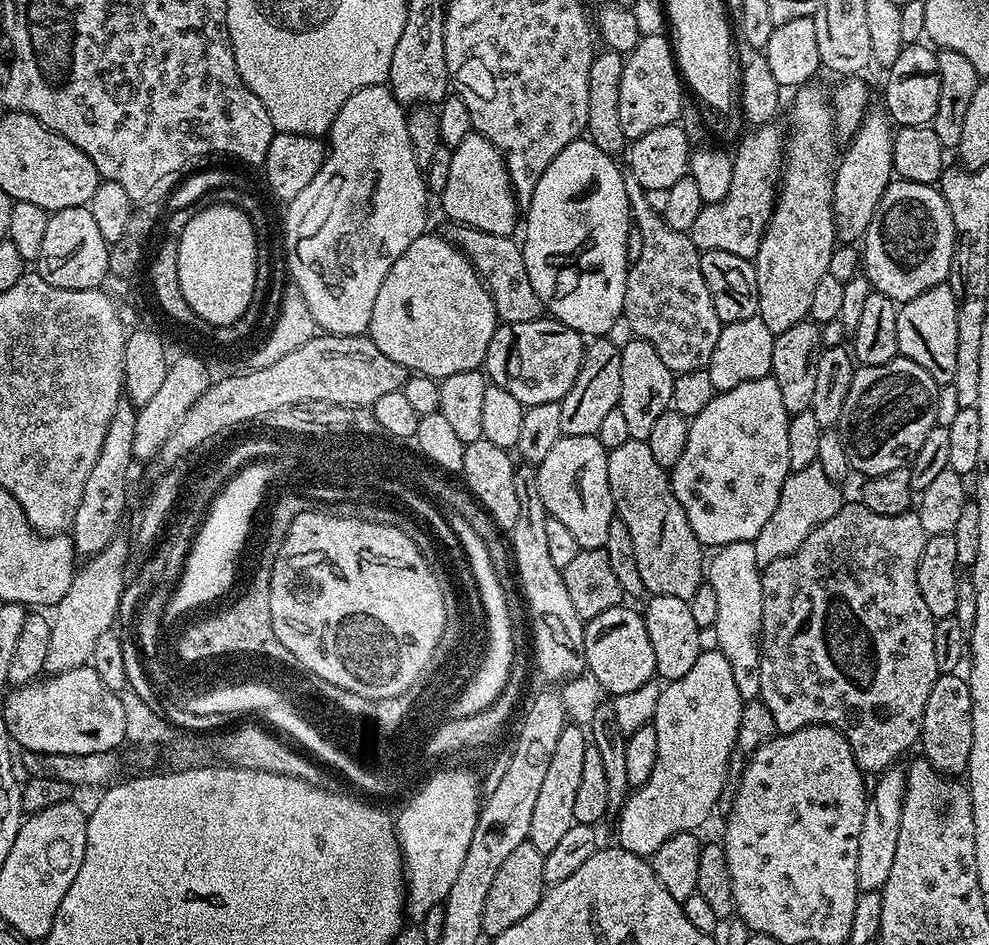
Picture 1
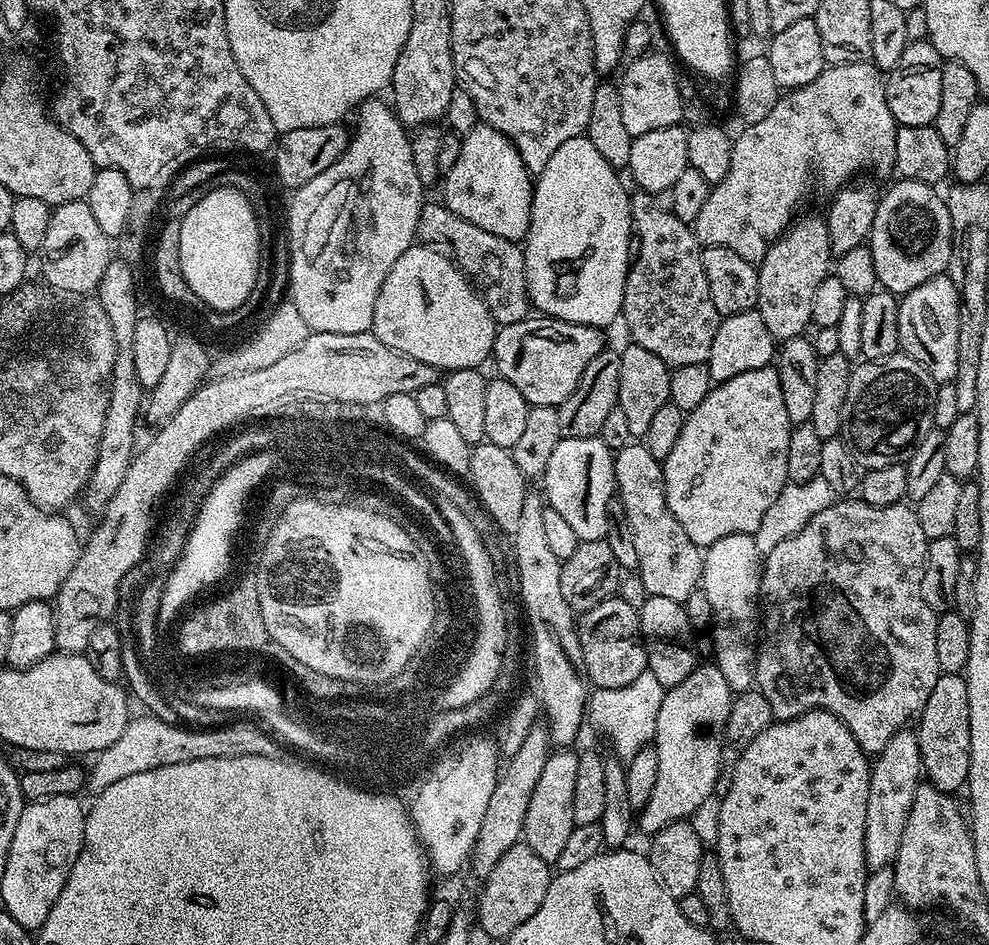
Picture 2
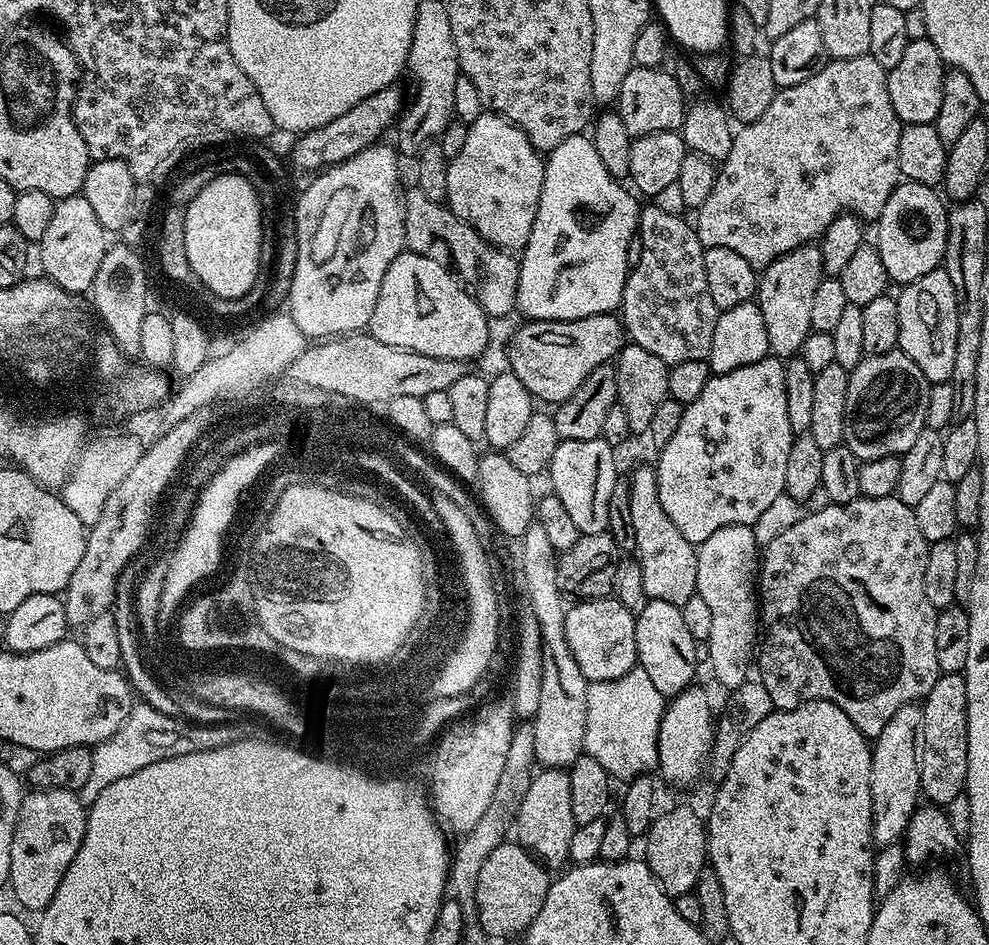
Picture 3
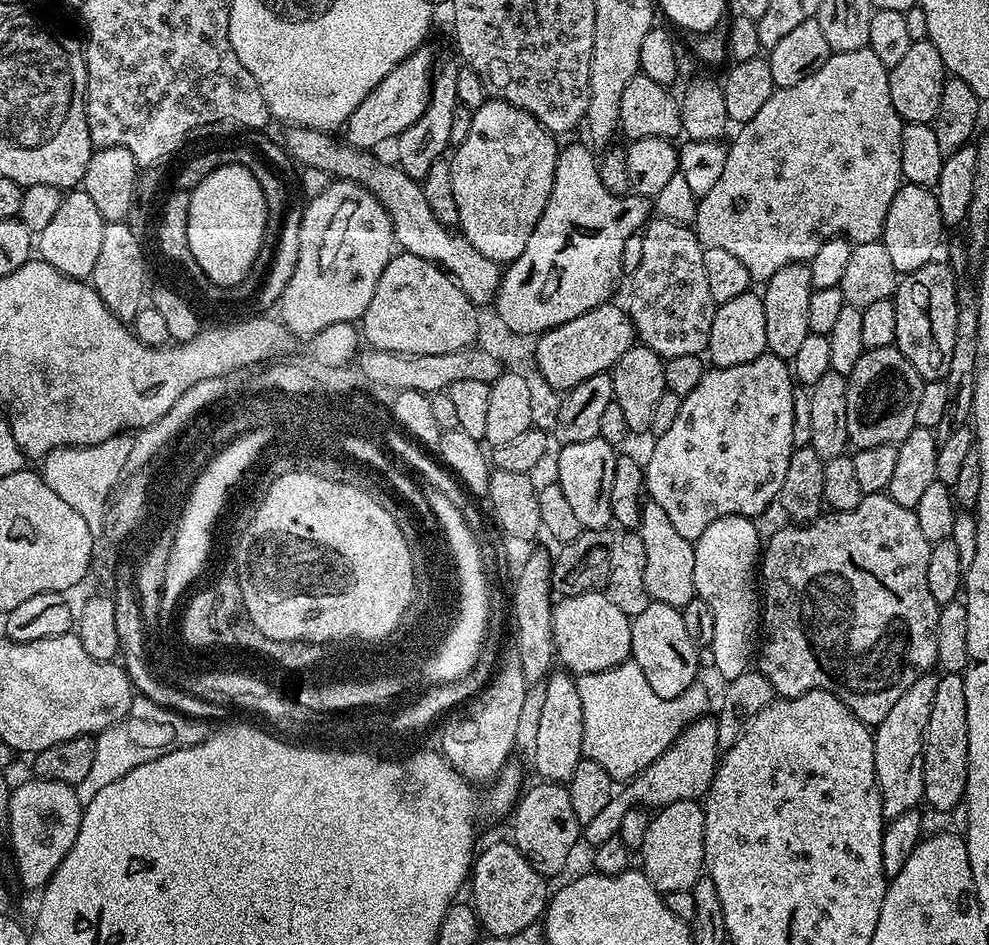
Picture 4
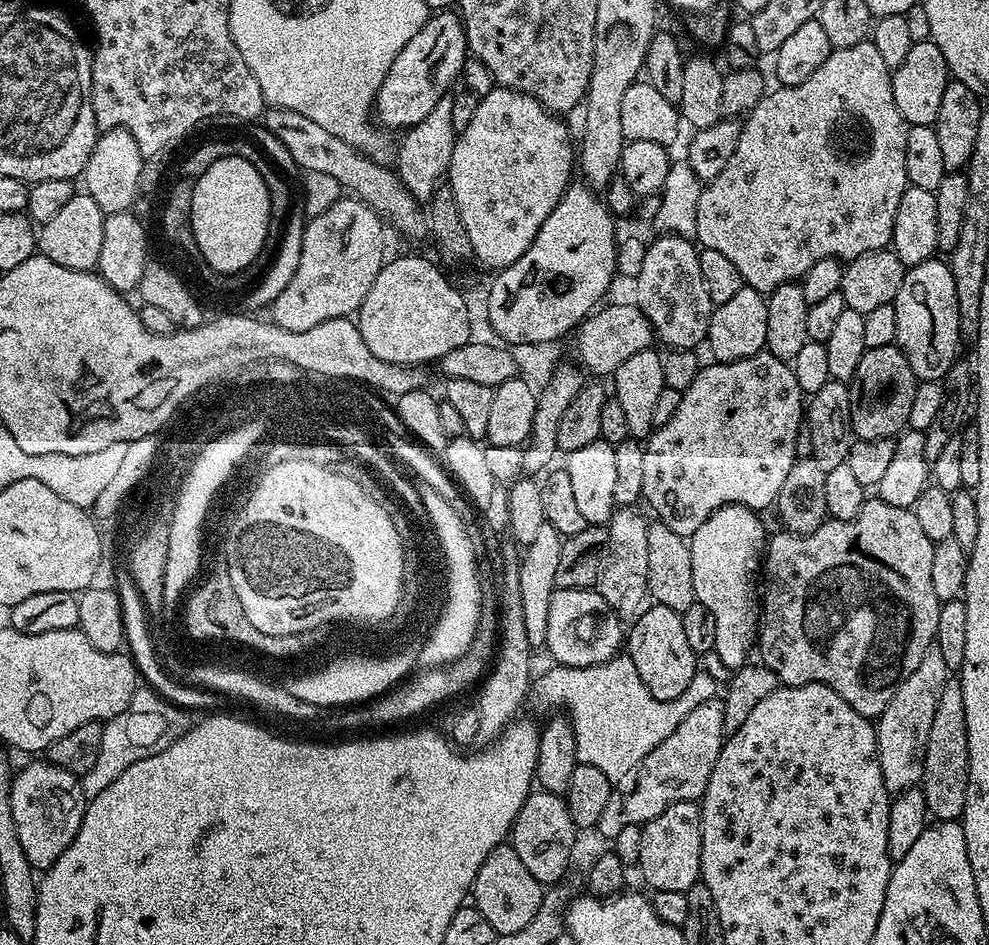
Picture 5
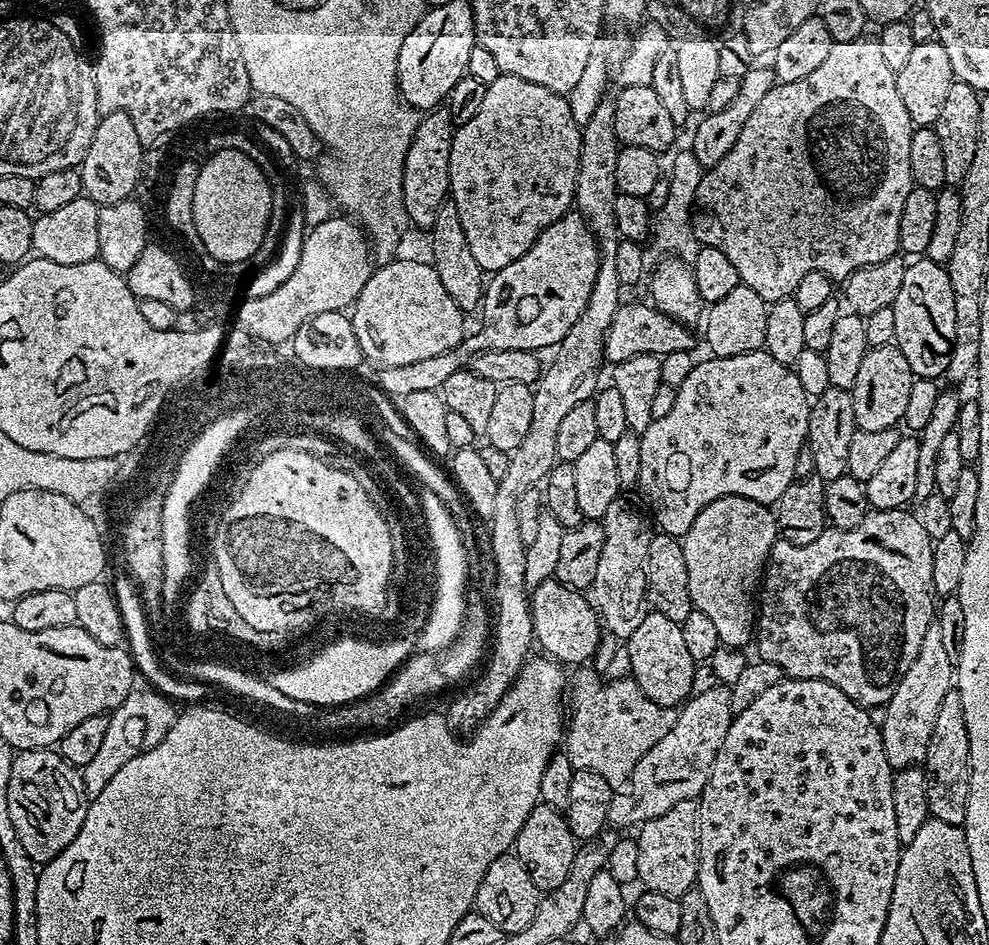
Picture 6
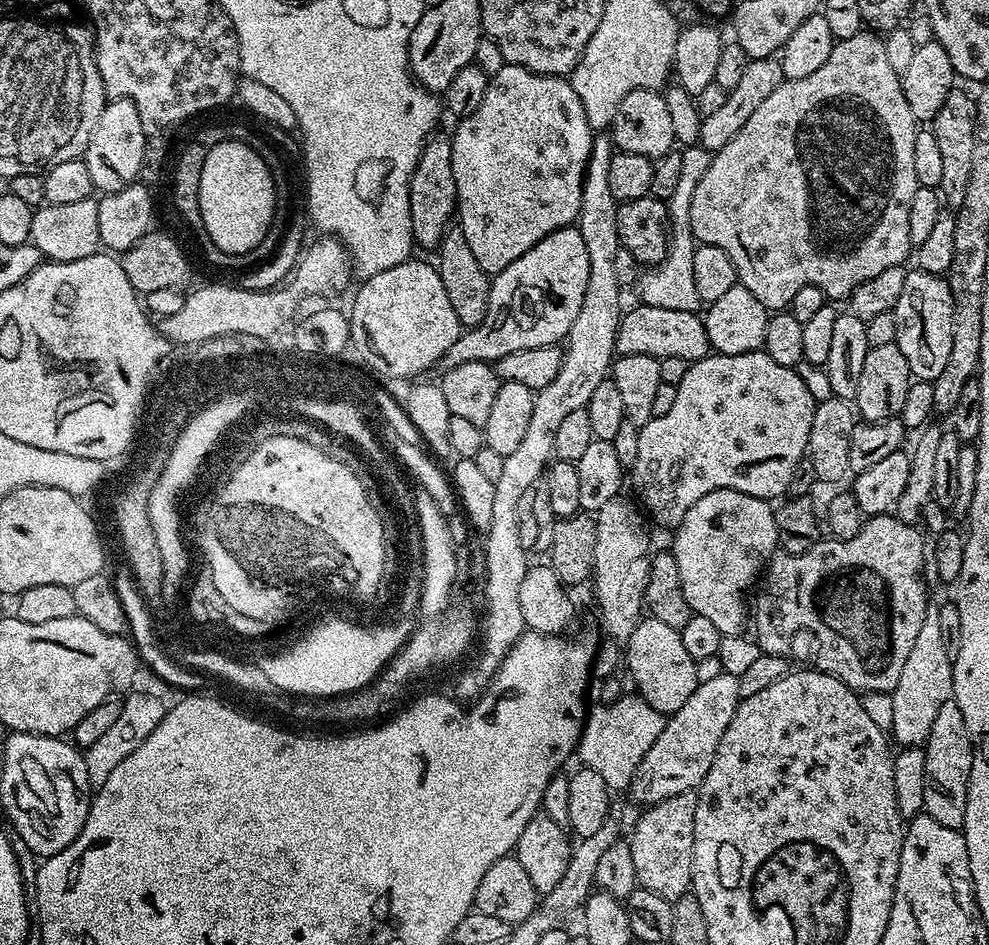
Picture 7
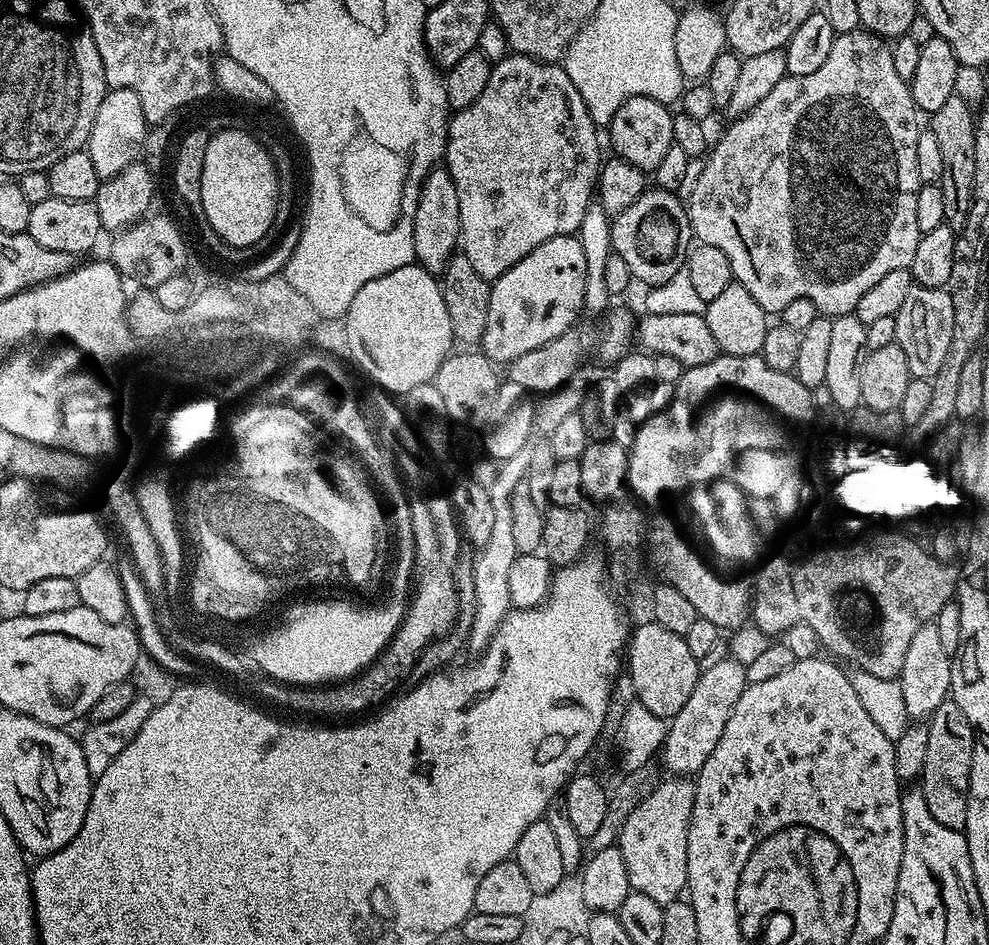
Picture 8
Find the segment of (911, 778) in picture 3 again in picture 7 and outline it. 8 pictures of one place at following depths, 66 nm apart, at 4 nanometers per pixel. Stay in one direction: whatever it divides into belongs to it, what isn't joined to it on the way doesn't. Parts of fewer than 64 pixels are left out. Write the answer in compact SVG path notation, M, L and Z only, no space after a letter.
M929 597L926 606L926 618L922 620L921 629L914 640L913 649L902 666L898 686L891 693L894 722L890 732L897 745L901 747L917 747L927 740L930 727L934 724L935 715L945 701L952 696L952 656L942 638L941 622L942 602L936 597Z

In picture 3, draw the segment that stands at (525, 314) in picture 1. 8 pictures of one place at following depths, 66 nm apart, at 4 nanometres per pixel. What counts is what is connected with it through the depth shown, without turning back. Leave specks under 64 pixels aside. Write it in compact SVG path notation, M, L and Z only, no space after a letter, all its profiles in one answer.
M412 186L409 188L410 190L408 192L408 196L406 192L406 207L404 210L405 249L407 249L407 251L409 252L413 252L414 254L422 254L426 258L434 258L434 262L438 262L442 266L451 268L452 271L456 273L457 280L459 280L460 283L463 284L464 287L472 293L472 297L475 298L478 303L480 303L480 305L482 306L482 310L487 314L487 316L489 316L489 318L496 318L496 316L508 316L511 314L511 312L514 312L514 309L516 308L516 295L518 294L518 274L520 273L519 259L517 259L517 257L513 255L511 251L499 248L498 246L494 246L486 238L482 238L481 236L479 236L479 234L474 230L474 226L470 226L466 223L465 220L463 220L462 218L458 218L458 214L454 214L451 208L448 207L447 203L426 198L426 194L422 194L422 190L418 187Z

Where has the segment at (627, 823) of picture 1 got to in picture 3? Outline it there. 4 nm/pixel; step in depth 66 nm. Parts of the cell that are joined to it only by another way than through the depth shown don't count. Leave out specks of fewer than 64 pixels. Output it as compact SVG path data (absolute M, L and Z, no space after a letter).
M699 686L687 688L667 701L657 740L658 771L672 784L692 784L705 771L712 754L714 708Z

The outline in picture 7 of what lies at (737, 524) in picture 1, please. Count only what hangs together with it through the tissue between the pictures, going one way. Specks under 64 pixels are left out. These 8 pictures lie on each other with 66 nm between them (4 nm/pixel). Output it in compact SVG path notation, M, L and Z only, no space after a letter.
M763 350L734 354L733 356L709 354L701 360L691 361L686 375L682 377L682 382L675 385L676 393L670 410L666 410L666 414L661 416L653 416L650 422L639 425L638 462L634 462L634 466L630 470L630 484L632 480L637 494L640 495L640 498L638 497L639 503L642 505L643 511L650 517L651 523L653 525L655 523L661 524L668 530L674 530L686 518L686 510L690 510L690 506L694 506L694 502L698 502L714 490L722 490L723 488L738 490L742 494L757 496L766 501L771 501L772 496L781 495L780 497L783 497L787 493L787 486L790 483L790 478L794 475L795 467L798 466L799 460L806 456L808 439L810 438L810 422L814 422L814 410L817 406L816 400L810 396L806 383L799 376L797 369L778 366L778 362L774 362L774 358L770 358L770 354L766 354Z

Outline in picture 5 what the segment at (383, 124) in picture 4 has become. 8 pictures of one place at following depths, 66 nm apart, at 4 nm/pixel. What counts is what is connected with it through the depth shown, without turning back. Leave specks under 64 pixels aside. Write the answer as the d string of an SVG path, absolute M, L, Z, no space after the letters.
M440 10L433 13L427 22L406 42L406 46L399 51L398 56L387 71L382 86L376 92L376 103L374 105L375 119L386 126L406 130L426 118L426 114L434 110L442 97L446 96L452 89L451 86L461 77L464 64L468 59L468 43L465 40L464 24L459 15L452 10Z

